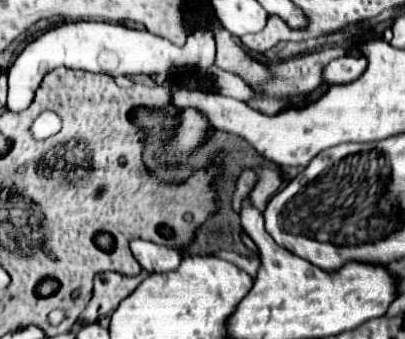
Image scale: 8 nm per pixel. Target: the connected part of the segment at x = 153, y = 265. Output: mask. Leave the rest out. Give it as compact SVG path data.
M132 240L130 248L146 272L170 272L178 268L182 260L182 254L178 250L154 242L146 242L146 240Z

